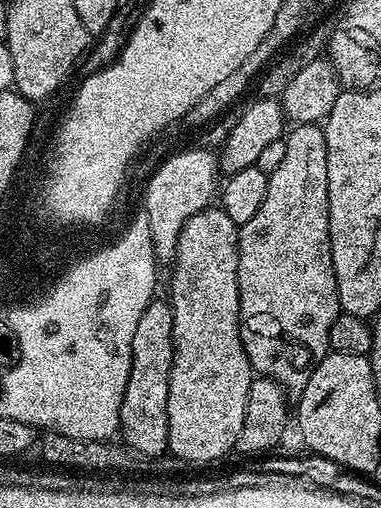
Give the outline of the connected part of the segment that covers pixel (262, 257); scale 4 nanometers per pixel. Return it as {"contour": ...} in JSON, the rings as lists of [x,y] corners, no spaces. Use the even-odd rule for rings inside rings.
{"contour":[[[297,124],[287,133],[282,163],[278,170],[268,173],[266,198],[262,206],[258,206],[254,218],[239,225],[239,230],[240,337],[246,358],[256,376],[278,382],[285,393],[299,394],[306,382],[310,382],[314,366],[328,355],[330,326],[334,326],[334,318],[338,318],[342,311],[330,246],[326,138],[320,124]]]}

